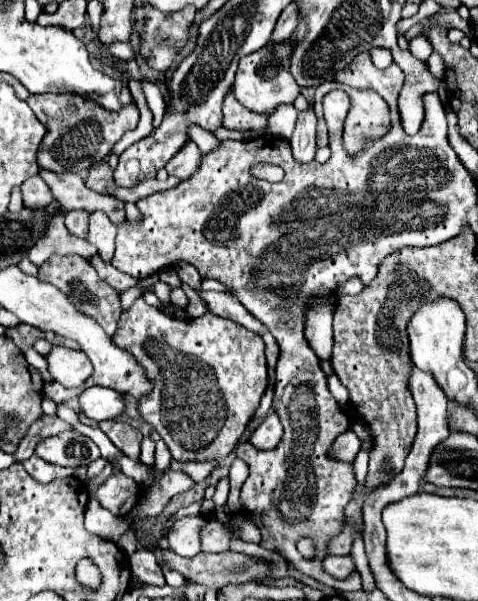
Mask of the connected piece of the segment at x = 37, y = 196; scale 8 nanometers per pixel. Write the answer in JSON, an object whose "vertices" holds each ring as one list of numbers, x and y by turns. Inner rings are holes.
{"vertices":[[39,175,25,181,25,185,21,185,21,193,23,193,25,207,29,207,33,211,43,211,53,203,53,193]]}

